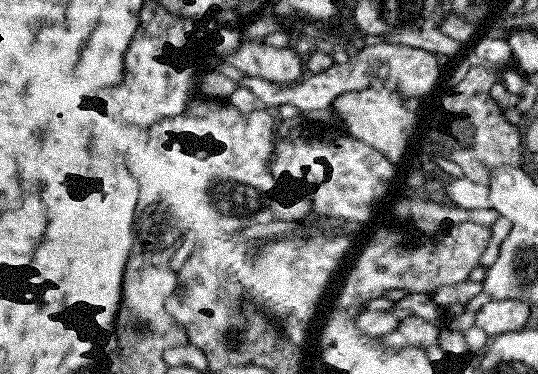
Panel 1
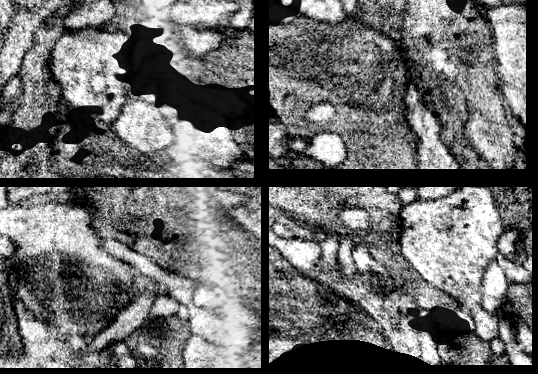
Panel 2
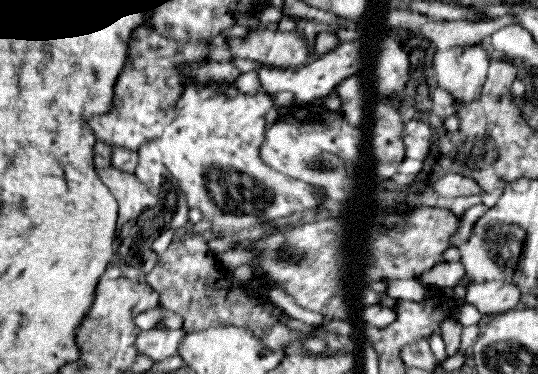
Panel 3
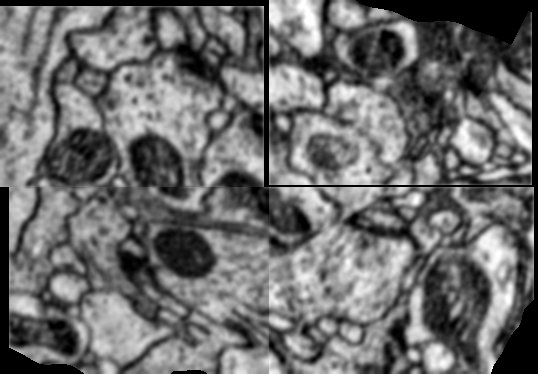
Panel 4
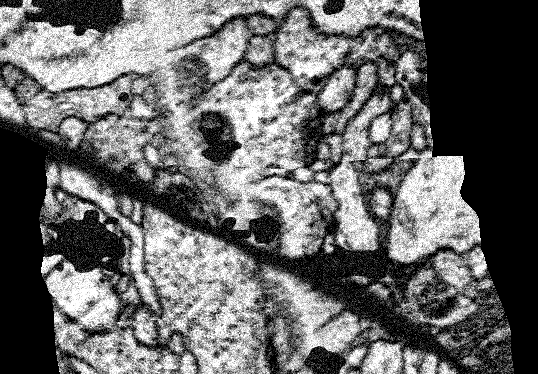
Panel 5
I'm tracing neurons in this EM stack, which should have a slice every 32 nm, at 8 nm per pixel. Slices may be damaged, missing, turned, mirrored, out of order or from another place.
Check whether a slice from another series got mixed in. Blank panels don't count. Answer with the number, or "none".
2

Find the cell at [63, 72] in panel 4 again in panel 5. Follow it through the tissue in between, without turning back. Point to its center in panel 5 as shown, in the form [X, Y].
[261, 25]

